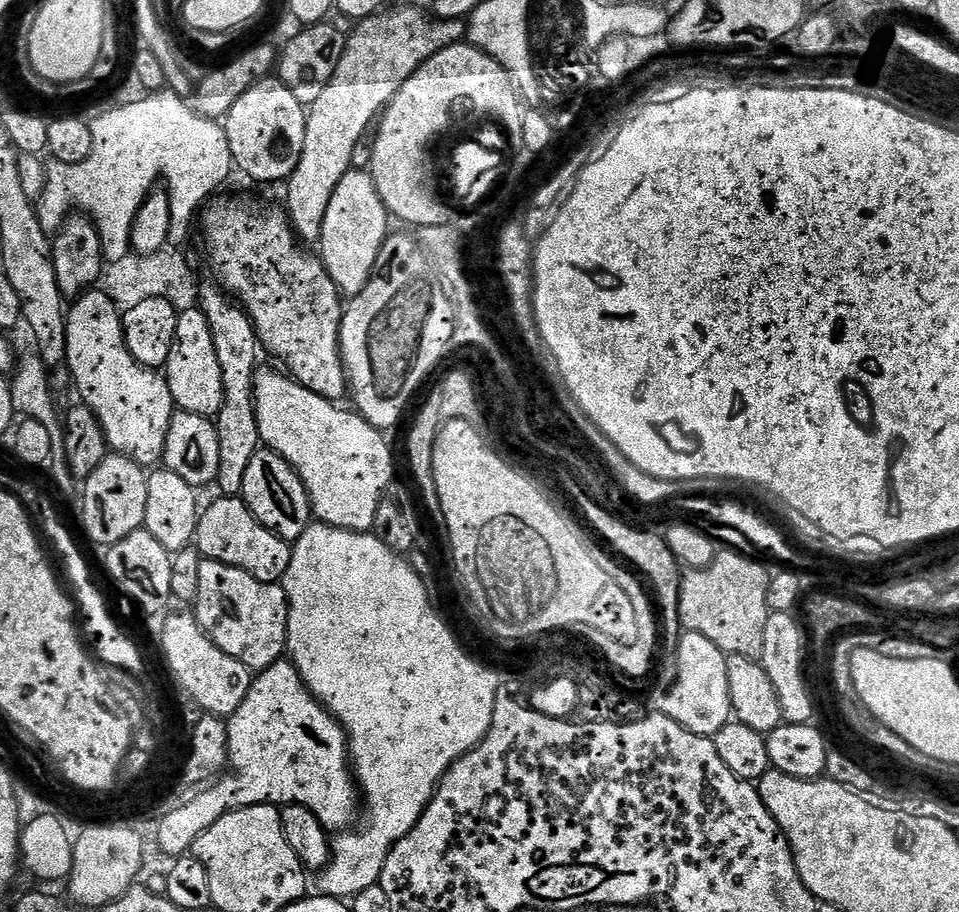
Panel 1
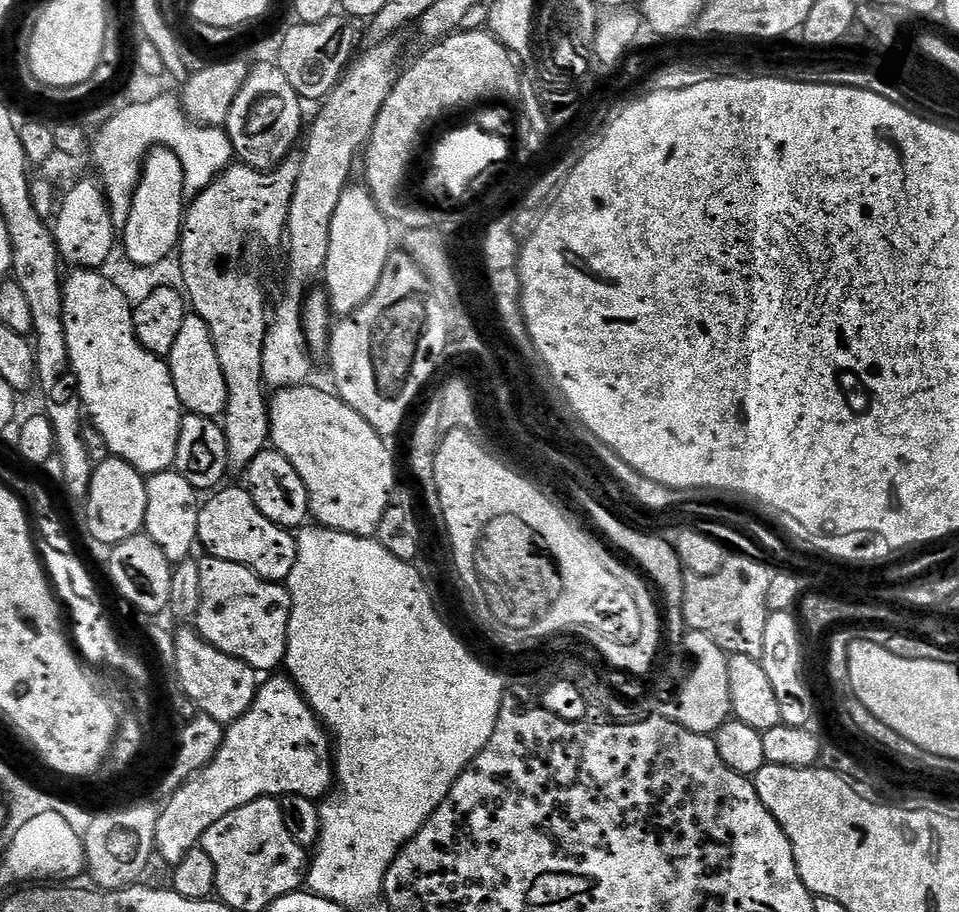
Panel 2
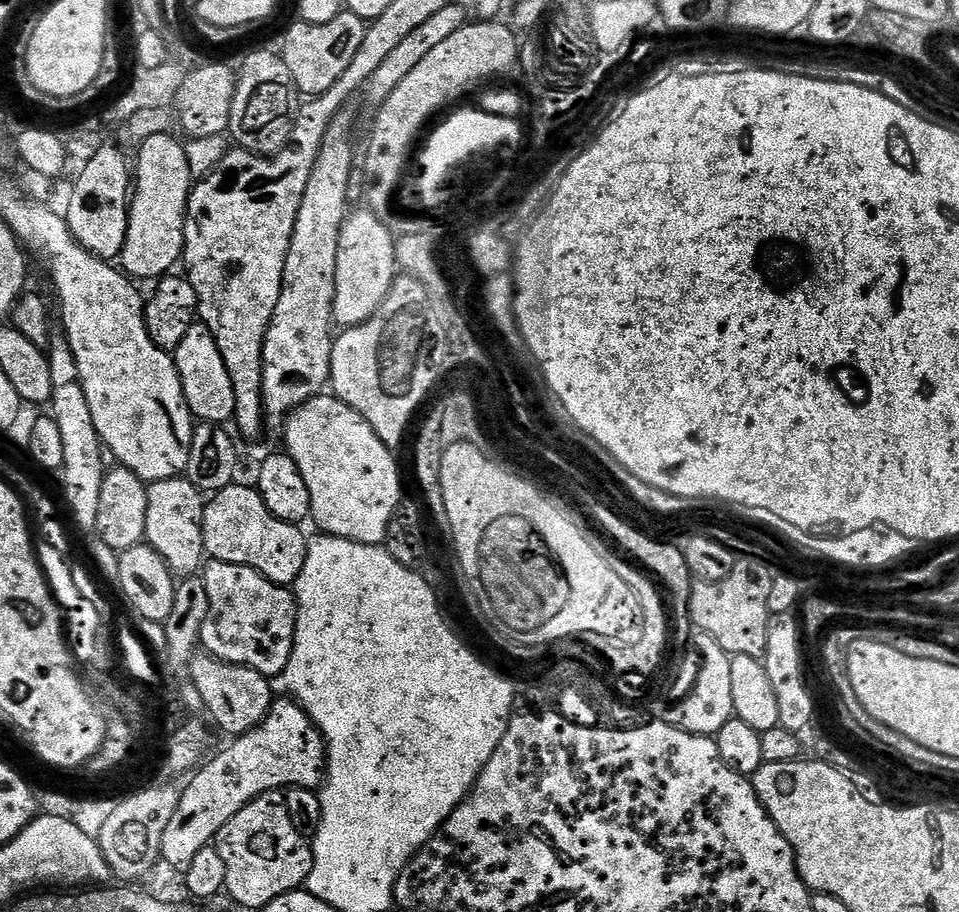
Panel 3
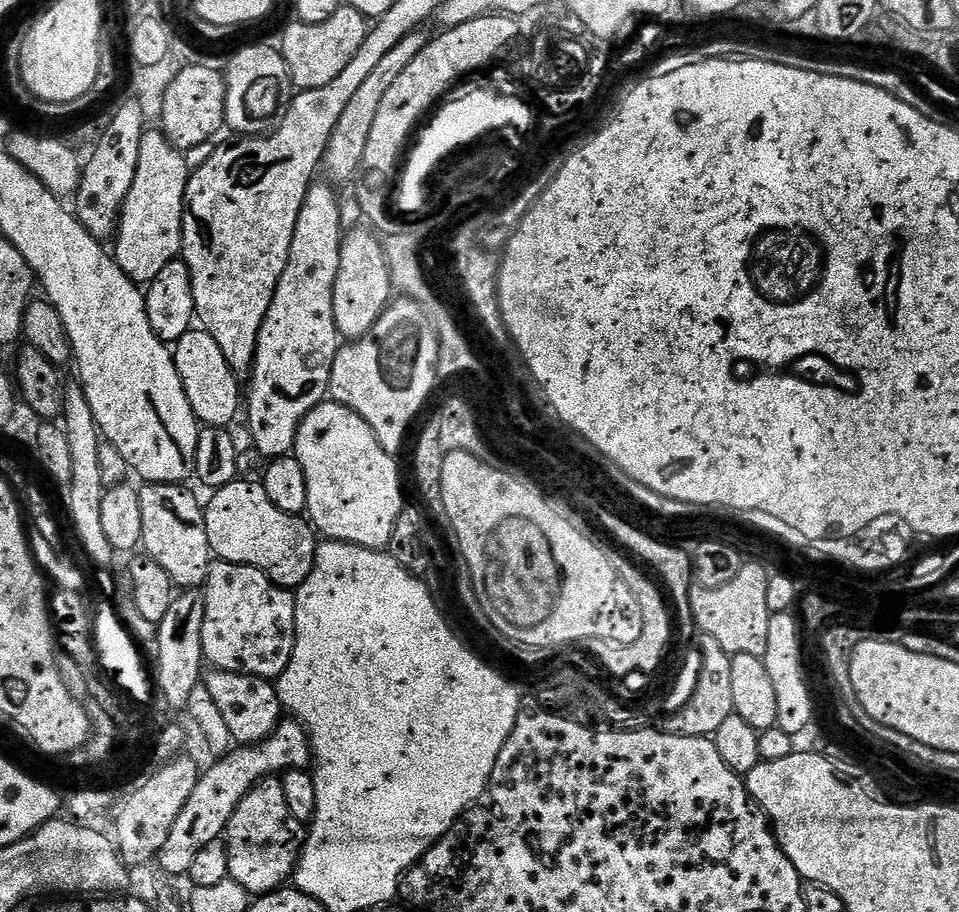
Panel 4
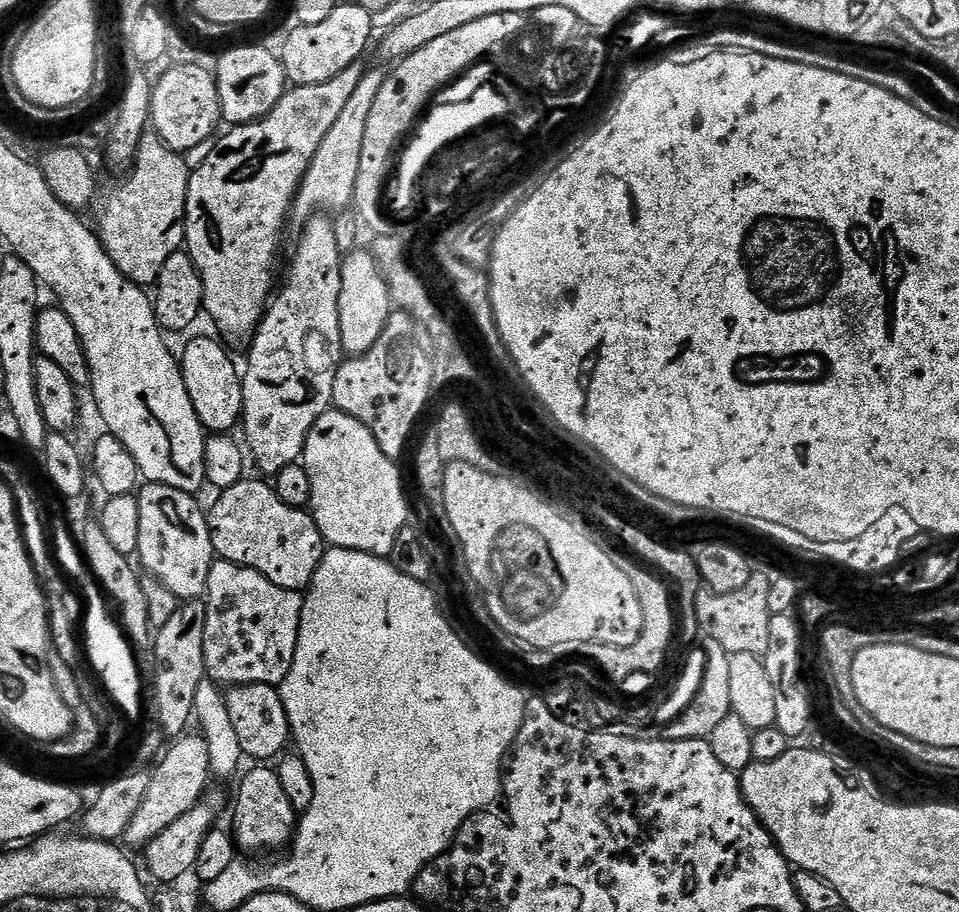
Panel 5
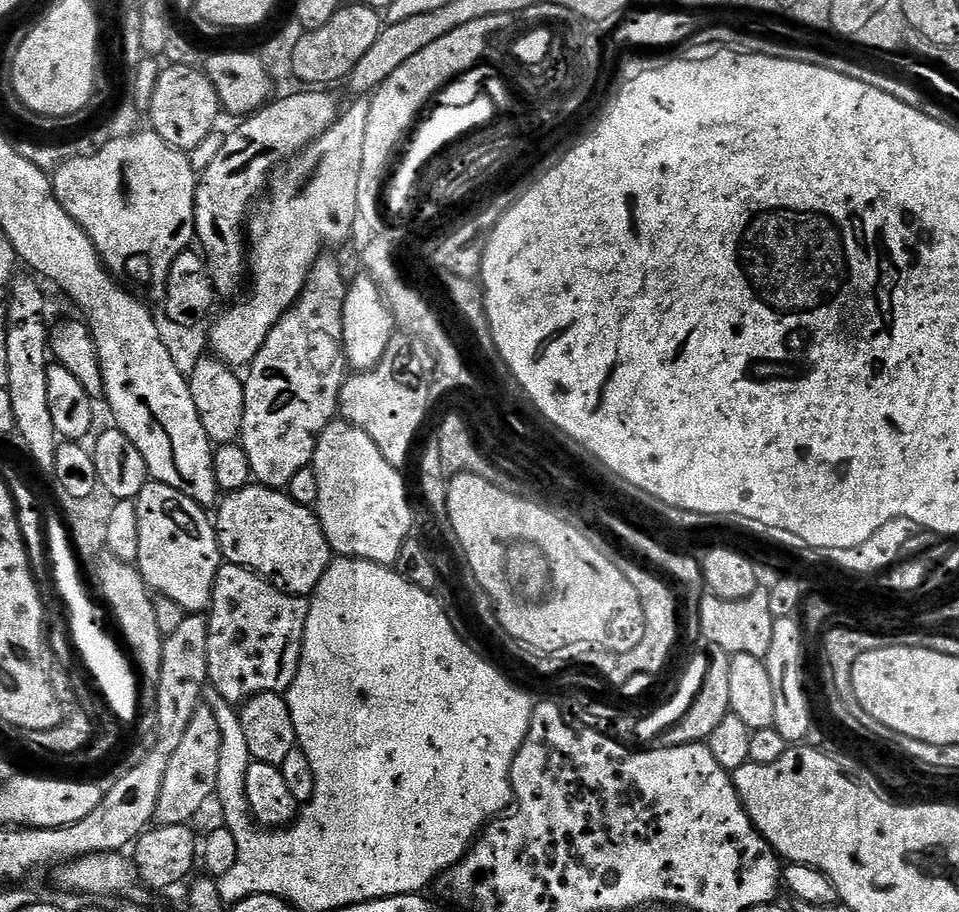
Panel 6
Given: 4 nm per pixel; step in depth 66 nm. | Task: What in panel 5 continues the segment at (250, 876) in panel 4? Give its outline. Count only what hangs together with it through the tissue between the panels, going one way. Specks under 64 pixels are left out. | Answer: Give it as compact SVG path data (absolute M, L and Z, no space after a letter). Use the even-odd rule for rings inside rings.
M252 766L240 784L240 793L236 796L236 813L232 816L234 839L241 849L248 852L276 852L287 849L292 843L298 823L298 813L290 806L290 798L286 798L282 790L282 782L278 782L278 774L272 766Z

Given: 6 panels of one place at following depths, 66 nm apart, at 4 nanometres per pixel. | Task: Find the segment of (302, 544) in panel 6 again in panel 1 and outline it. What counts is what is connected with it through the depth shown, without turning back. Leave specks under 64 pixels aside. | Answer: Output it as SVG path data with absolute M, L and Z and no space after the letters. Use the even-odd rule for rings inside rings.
M223 495L217 499L205 512L203 509L196 520L194 547L201 557L246 570L246 574L258 578L258 582L280 584L290 566L292 544L266 530L266 526L262 526L262 522L258 522L245 506L243 499Z

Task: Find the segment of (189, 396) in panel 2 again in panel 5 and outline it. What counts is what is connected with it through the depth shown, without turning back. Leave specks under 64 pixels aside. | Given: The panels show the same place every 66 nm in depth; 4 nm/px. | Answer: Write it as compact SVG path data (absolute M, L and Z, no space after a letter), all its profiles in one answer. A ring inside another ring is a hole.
M198 337L186 348L184 356L179 357L180 373L186 382L186 394L190 394L190 402L194 406L194 414L198 414L200 424L212 434L228 434L232 427L241 423L244 414L244 382L241 369L236 369L232 361L233 353L219 339Z

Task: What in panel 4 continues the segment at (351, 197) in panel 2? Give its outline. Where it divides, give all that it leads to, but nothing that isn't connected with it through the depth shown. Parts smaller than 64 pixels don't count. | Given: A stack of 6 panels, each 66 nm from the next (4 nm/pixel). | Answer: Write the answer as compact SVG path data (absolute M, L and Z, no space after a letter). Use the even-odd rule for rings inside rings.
M352 232L349 236L347 233L340 241L338 278L334 282L334 322L337 332L348 342L367 334L394 296L384 245L368 232Z

